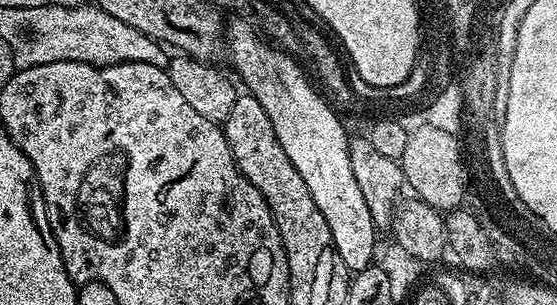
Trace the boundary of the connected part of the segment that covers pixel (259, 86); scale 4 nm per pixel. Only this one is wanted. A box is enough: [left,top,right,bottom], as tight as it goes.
[228,20,380,274]

